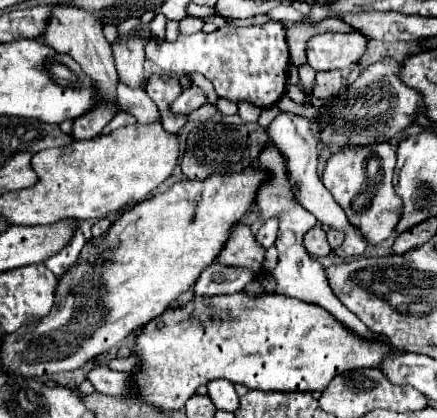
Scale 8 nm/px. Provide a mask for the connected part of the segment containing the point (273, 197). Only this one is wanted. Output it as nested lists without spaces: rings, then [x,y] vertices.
[[[268,140],[260,152],[258,158],[258,168],[262,172],[266,172],[264,182],[260,184],[258,192],[256,192],[256,206],[260,210],[260,218],[262,220],[270,220],[270,218],[278,218],[280,220],[280,228],[278,228],[278,238],[274,242],[274,246],[278,248],[278,266],[274,268],[274,278],[278,282],[276,292],[282,296],[292,296],[310,304],[318,304],[320,308],[328,310],[336,320],[340,320],[340,324],[344,324],[344,328],[348,328],[352,334],[364,338],[364,340],[378,340],[380,336],[374,334],[370,328],[366,328],[350,310],[344,308],[344,304],[334,296],[328,278],[326,278],[326,270],[322,268],[322,264],[312,258],[308,254],[308,250],[304,248],[304,234],[316,226],[316,216],[312,212],[308,212],[306,208],[302,208],[294,194],[292,194],[292,184],[290,184],[290,176],[288,176],[288,168],[286,168],[286,160],[280,154],[280,150]]]

